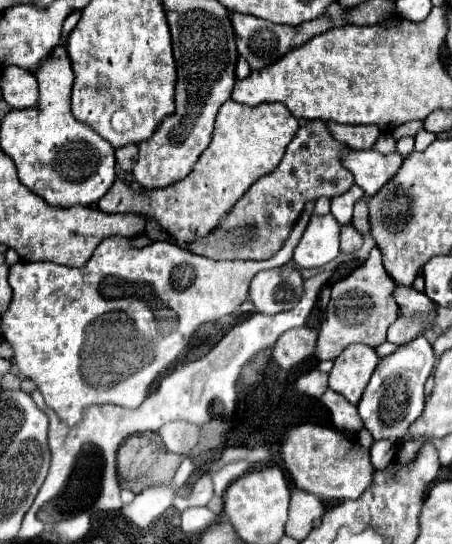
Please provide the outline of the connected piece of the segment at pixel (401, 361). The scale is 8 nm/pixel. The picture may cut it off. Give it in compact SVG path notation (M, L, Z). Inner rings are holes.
M424 335L414 341L400 345L392 355L380 359L360 403L358 413L364 421L364 427L372 433L372 437L388 439L392 443L400 443L408 435L408 427L420 417L424 409L424 383L428 381L434 367L434 351Z

